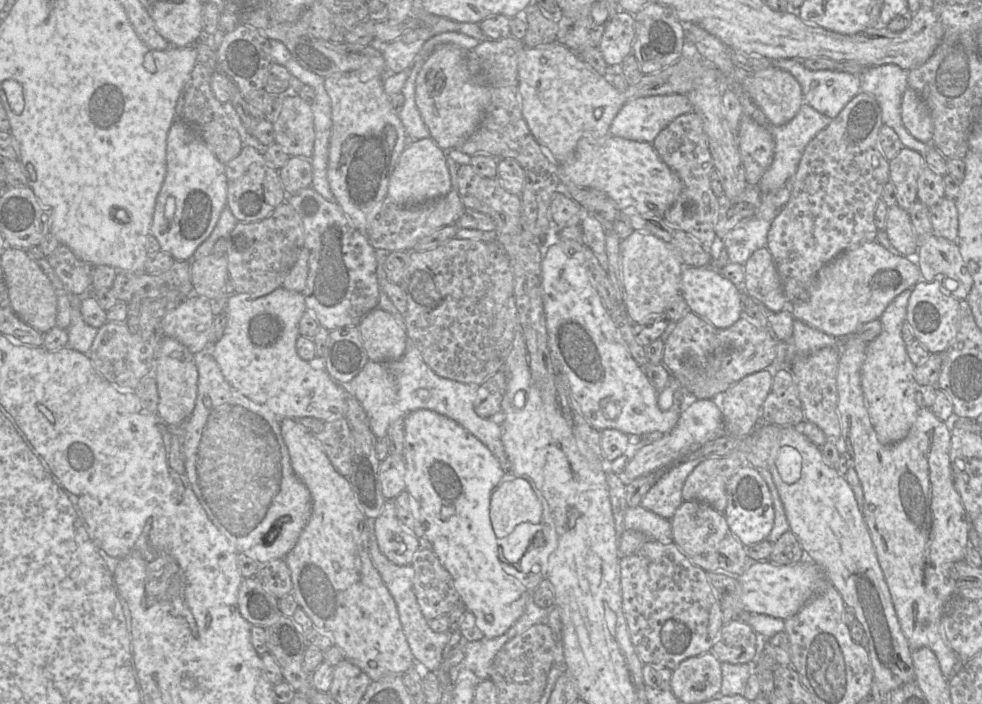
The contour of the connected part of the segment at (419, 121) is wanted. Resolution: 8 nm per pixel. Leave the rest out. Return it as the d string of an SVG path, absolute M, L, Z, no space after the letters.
M418 53L402 89L405 100L399 118L405 128L406 134L412 139L424 139L431 136L415 102L416 79L429 55L419 56Z

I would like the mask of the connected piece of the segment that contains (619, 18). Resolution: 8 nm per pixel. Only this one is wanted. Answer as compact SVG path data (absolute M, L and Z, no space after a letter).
M618 12L606 26L598 49L608 65L620 64L632 54L635 38L635 15Z

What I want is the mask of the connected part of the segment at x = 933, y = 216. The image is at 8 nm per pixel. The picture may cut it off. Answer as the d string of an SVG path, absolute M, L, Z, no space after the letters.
M944 196L929 208L932 233L951 242L958 238L958 211L955 201Z

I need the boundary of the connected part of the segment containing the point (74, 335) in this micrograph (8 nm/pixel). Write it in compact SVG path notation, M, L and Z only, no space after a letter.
M69 294L71 305L71 322L66 329L68 333L68 347L83 354L88 354L97 335L98 329L88 325L82 318L80 311L81 297Z

